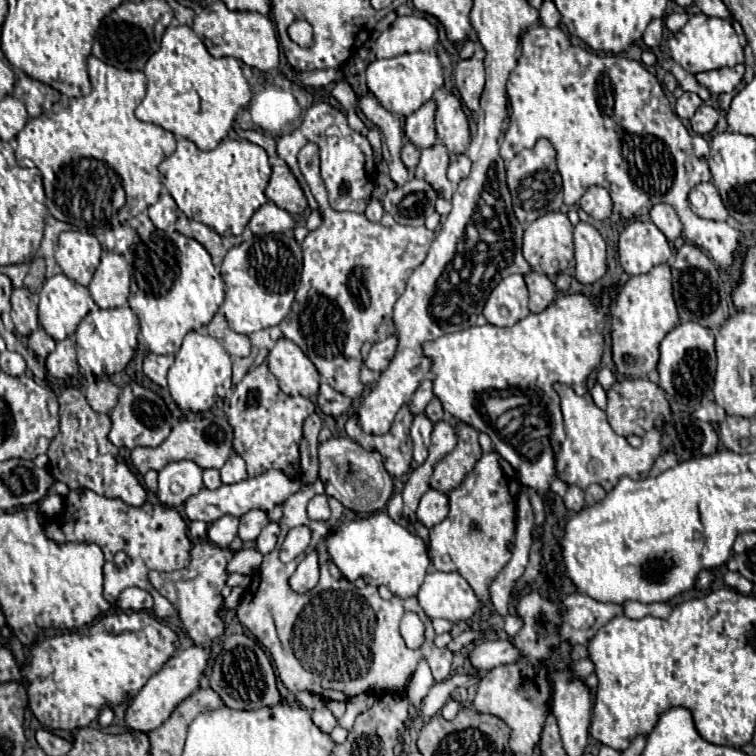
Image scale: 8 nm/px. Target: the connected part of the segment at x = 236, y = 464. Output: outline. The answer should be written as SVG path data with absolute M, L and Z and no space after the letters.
M234 454L222 468L220 468L220 476L222 476L222 482L224 484L236 484L236 482L242 482L248 478L246 474L246 466L244 466L244 460Z

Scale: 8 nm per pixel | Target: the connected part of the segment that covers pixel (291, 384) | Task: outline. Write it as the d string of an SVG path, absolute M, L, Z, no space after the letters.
M288 338L276 340L268 354L268 368L278 378L284 394L314 396L318 394L320 374L306 354Z

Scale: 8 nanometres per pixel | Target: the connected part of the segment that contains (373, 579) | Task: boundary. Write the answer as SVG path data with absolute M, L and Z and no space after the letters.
M384 510L336 526L326 536L326 550L344 578L352 582L356 578L364 578L366 584L374 586L384 584L392 590L392 594L400 598L418 594L418 588L424 582L426 568L430 562L424 542L412 532L408 532L404 526L394 522Z

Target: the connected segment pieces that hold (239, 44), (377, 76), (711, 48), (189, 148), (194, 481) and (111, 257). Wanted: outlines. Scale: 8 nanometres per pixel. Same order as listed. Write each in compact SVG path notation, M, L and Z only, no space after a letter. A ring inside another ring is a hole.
M214 2L194 18L192 30L204 42L204 46L214 58L232 56L244 62L246 66L258 68L262 72L278 68L280 48L274 24L268 16L262 16L258 12L230 12L222 2Z
M414 52L414 54L400 54L388 60L374 60L368 64L366 82L368 90L378 98L378 102L388 112L410 116L424 102L428 102L438 88L444 86L442 62L434 52Z
M696 12L678 32L672 34L672 38L668 38L666 54L674 58L690 74L712 72L744 62L744 50L732 24L722 18L710 18L702 12Z
M178 138L176 152L166 158L158 170L162 184L168 188L178 208L190 220L206 224L220 236L242 234L250 216L268 202L264 196L272 174L268 156L264 148L246 140L226 138L214 150L202 152L194 142Z
M190 460L170 462L158 472L158 498L170 508L182 506L190 496L198 494L202 486L202 470ZM174 486L178 486L180 492L172 492Z
M104 252L88 290L100 308L126 306L131 276L132 272L124 256L118 252Z

